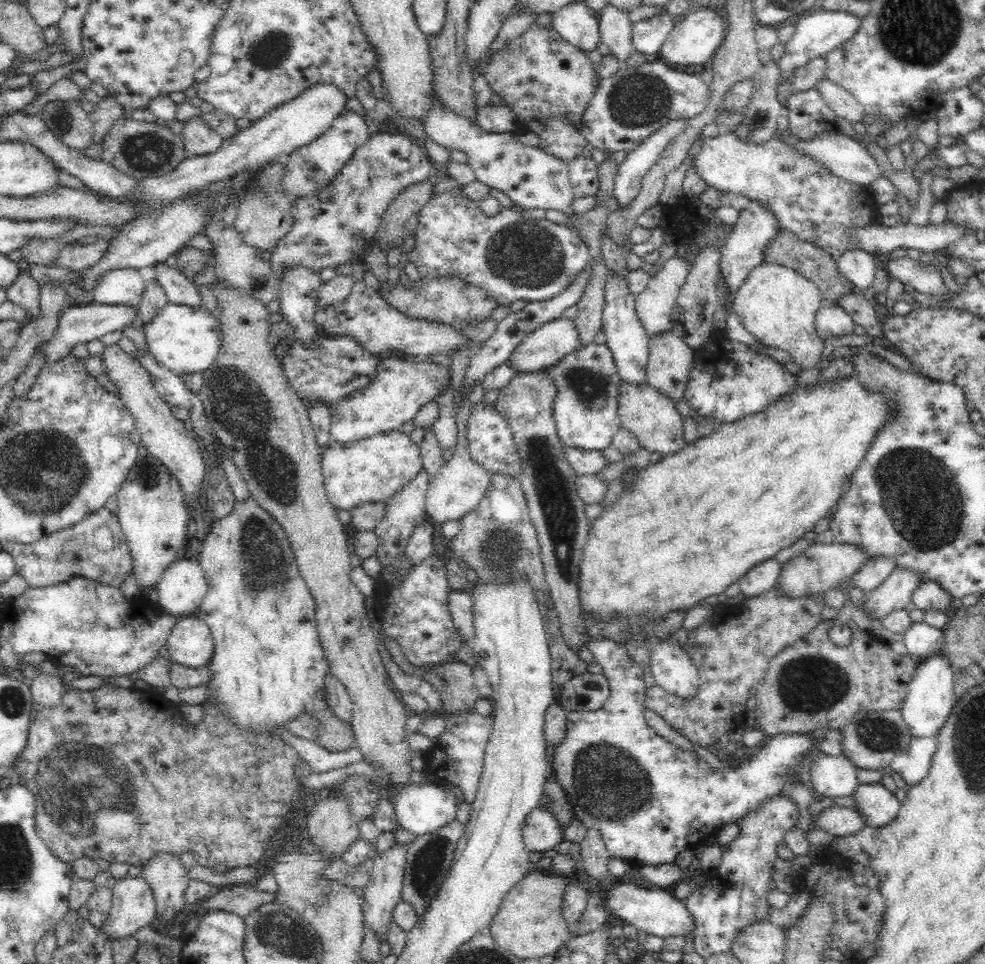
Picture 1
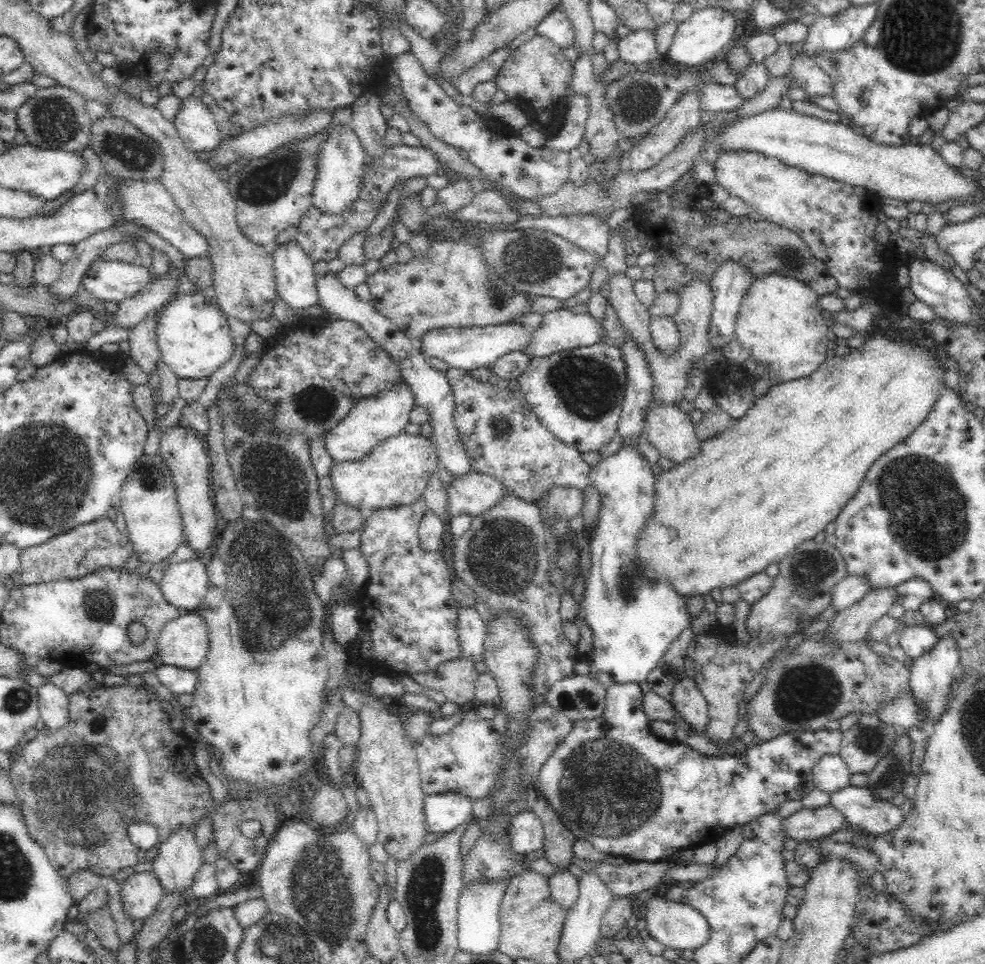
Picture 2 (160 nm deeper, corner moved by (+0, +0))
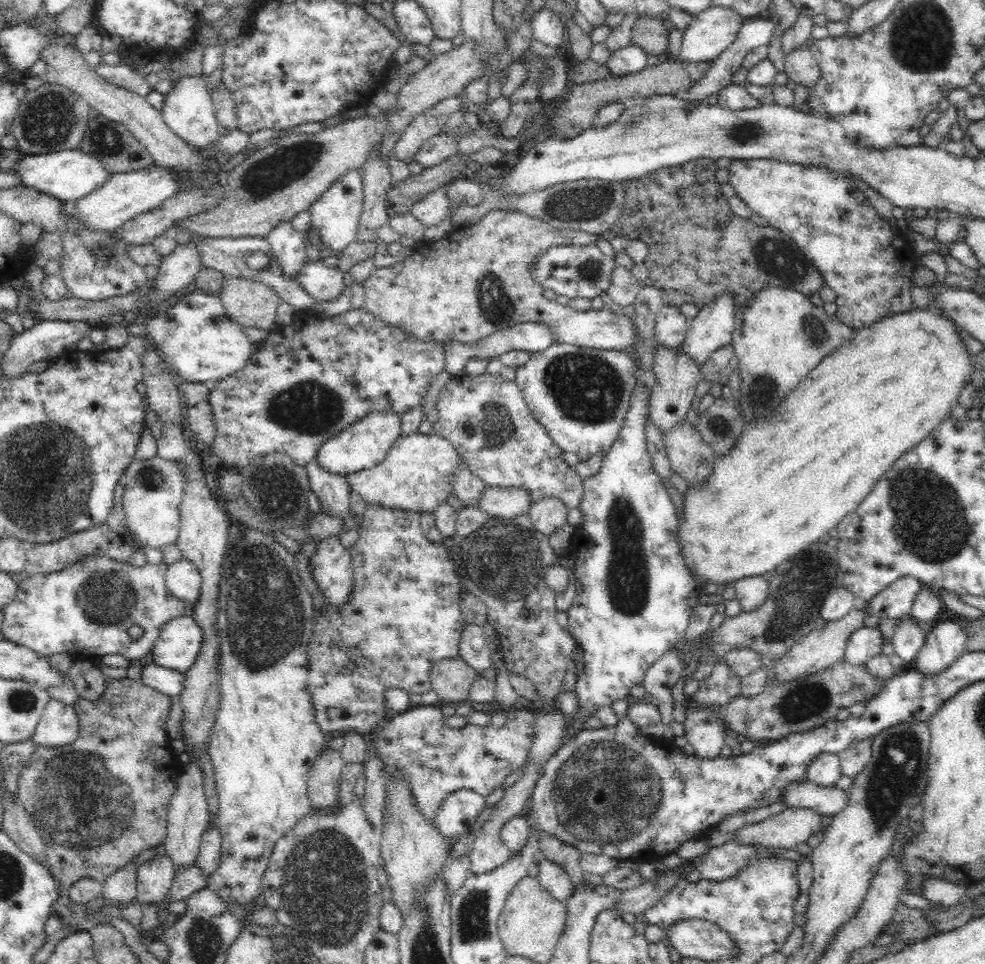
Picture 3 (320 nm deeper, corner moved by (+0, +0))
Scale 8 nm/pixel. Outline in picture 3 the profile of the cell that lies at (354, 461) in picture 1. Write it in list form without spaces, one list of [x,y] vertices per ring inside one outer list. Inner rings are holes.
[[[416,431],[412,434],[400,435],[390,447],[386,458],[380,465],[374,466],[368,470],[360,470],[354,474],[348,474],[346,480],[351,487],[351,492],[360,495],[368,505],[379,504],[384,508],[396,508],[400,510],[416,511],[419,513],[432,513],[441,504],[447,503],[448,496],[453,494],[452,482],[454,476],[460,468],[460,456],[452,443],[446,438],[430,432],[430,434],[422,434]]]

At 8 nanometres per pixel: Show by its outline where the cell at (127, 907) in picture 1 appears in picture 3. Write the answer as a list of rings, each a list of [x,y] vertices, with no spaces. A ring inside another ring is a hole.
[[[166,853],[164,856],[155,855],[152,860],[142,863],[138,868],[138,896],[137,901],[144,905],[150,902],[160,903],[170,893],[172,882],[176,878],[177,869],[170,859],[170,855]]]

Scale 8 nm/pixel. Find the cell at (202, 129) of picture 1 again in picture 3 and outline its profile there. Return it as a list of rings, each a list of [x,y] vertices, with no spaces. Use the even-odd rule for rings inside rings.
[[[184,75],[171,81],[171,89],[164,94],[164,106],[160,108],[162,121],[182,141],[185,141],[192,148],[204,152],[204,148],[214,144],[220,136],[211,91],[208,90],[205,77],[202,75]]]

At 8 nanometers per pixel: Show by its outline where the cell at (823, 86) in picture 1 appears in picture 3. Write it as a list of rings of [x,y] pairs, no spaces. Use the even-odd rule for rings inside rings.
[[[808,43],[802,44],[786,54],[784,70],[789,80],[804,84],[809,89],[820,78],[820,65],[811,53]]]

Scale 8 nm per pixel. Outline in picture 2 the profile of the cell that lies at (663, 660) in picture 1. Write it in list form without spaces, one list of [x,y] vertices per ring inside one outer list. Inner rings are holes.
[[[687,676],[680,679],[680,682],[677,682],[672,690],[671,703],[691,730],[705,737],[709,721],[708,703],[704,695],[700,693],[696,681]]]

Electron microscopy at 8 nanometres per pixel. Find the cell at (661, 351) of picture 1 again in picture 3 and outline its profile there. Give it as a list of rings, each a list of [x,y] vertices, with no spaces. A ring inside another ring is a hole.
[[[664,304],[656,317],[658,343],[668,349],[680,347],[689,330],[690,320],[682,314],[678,306]]]

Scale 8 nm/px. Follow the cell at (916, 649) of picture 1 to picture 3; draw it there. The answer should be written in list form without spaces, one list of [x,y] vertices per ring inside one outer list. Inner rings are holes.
[[[904,616],[900,620],[891,638],[892,648],[904,662],[912,664],[918,651],[924,646],[926,634],[912,616]]]

